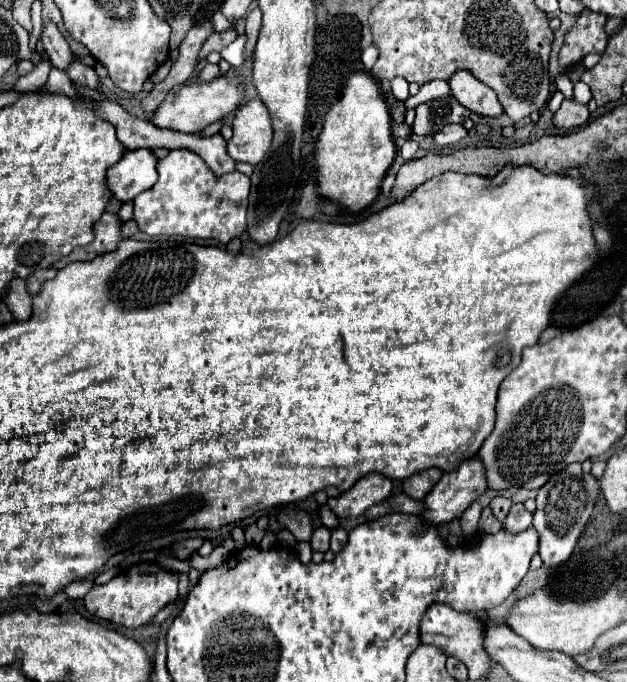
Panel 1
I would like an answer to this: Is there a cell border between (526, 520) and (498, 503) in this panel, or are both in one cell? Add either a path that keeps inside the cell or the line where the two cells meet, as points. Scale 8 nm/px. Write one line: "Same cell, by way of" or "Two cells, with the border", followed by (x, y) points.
Two cells, with the border (502, 525), (504, 525), (504, 521), (506, 520), (506, 517), (508, 516), (508, 513), (510, 512), (510, 509), (513, 507), (514, 504)

